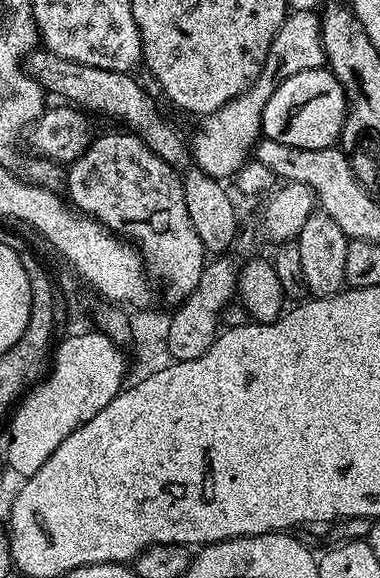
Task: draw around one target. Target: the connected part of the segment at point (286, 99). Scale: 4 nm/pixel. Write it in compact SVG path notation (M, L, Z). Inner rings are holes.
M325 67L300 71L284 80L271 95L263 111L261 132L264 137L286 143L287 146L306 150L333 148L341 138L347 113L347 96L333 70Z

